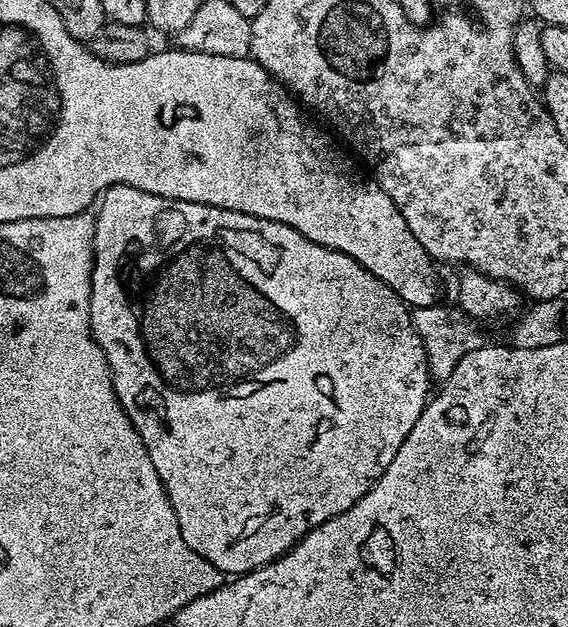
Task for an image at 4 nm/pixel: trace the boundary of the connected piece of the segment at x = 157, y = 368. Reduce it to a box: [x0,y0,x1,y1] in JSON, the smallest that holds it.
[90,185,430,575]

